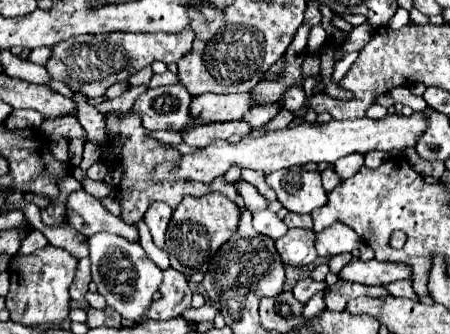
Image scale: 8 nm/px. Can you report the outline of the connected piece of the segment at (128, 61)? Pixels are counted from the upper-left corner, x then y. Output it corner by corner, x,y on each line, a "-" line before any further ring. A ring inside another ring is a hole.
192,28
182,30
180,34
128,34
128,32
112,32
112,34
94,34
94,36
78,36
64,40
54,46
52,58
46,62
46,68
54,80
64,82
74,92
80,92
90,98
102,96
112,84
128,80
138,70
150,66
160,60
164,64
178,62
192,50
194,32

